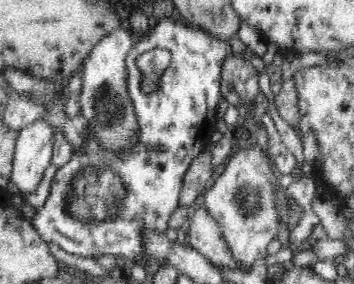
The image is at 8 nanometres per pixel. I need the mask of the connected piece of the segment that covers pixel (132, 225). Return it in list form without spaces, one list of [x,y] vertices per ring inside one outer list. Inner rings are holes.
[[[162,18],[161,21],[153,21],[151,29],[146,33],[139,42],[137,42],[132,47],[128,58],[125,60],[126,63],[126,77],[125,77],[125,91],[127,91],[127,97],[130,99],[131,103],[134,104],[134,115],[135,115],[135,125],[137,128],[140,128],[140,131],[135,133],[135,140],[133,144],[129,146],[124,146],[121,150],[110,150],[106,151],[106,146],[96,138],[96,134],[90,130],[90,126],[86,125],[85,133],[79,133],[79,137],[83,139],[81,143],[81,150],[73,149],[73,154],[64,162],[62,166],[58,167],[55,177],[52,180],[51,188],[49,195],[44,203],[44,205],[39,208],[37,213],[31,219],[31,224],[34,226],[34,229],[40,234],[40,237],[47,243],[56,243],[62,248],[66,253],[80,255],[82,257],[90,258],[97,255],[108,255],[112,254],[115,257],[124,255],[126,260],[134,261],[141,260],[144,262],[144,259],[147,259],[146,254],[144,254],[144,241],[142,241],[143,233],[162,233],[166,231],[169,219],[171,218],[172,212],[180,205],[181,189],[183,188],[183,177],[186,175],[192,160],[200,155],[205,149],[205,146],[216,138],[217,129],[216,129],[216,114],[218,109],[218,99],[221,98],[220,95],[220,73],[222,73],[222,65],[225,63],[225,60],[233,55],[232,46],[206,33],[200,27],[192,27],[188,23],[183,22],[174,22],[169,18]],[[157,47],[158,49],[166,49],[170,52],[171,63],[170,65],[161,73],[159,77],[159,88],[155,92],[150,92],[146,94],[142,92],[142,72],[140,68],[136,66],[137,60],[140,55],[143,55],[148,50],[154,50]],[[148,145],[153,145],[157,150],[150,150]]]

